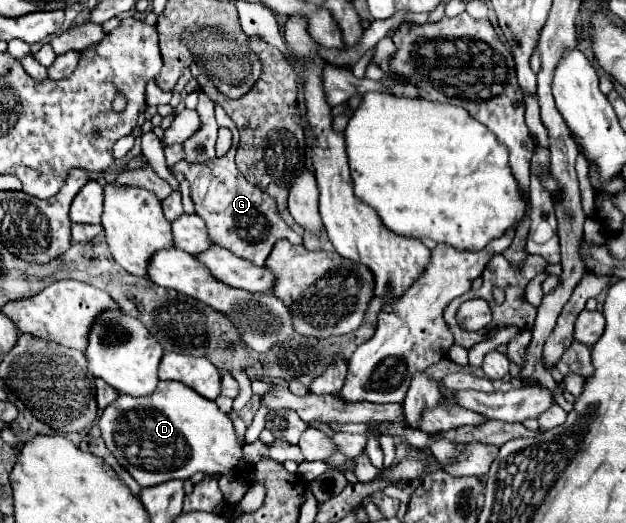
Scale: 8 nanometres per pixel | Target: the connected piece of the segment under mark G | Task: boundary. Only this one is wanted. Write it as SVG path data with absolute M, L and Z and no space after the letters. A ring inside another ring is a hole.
M215 104L217 124L225 126L233 132L233 146L223 158L207 160L203 164L187 164L179 162L177 166L185 166L185 178L191 182L191 200L195 204L195 212L205 220L207 234L213 244L231 250L235 256L255 262L255 266L263 266L267 256L273 250L273 244L281 238L287 238L293 244L301 244L301 236L297 236L279 216L275 200L245 180L245 176L235 166L235 150L237 150L237 126L225 114L225 110Z

